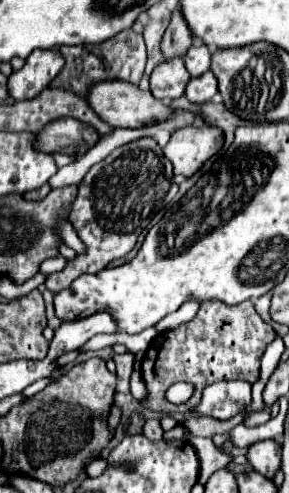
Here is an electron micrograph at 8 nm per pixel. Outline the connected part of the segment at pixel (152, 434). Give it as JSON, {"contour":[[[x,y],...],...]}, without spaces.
{"contour":[[[146,419],[144,427],[142,427],[142,433],[144,433],[150,441],[160,441],[162,435],[164,435],[164,431],[162,431],[158,419]]]}

